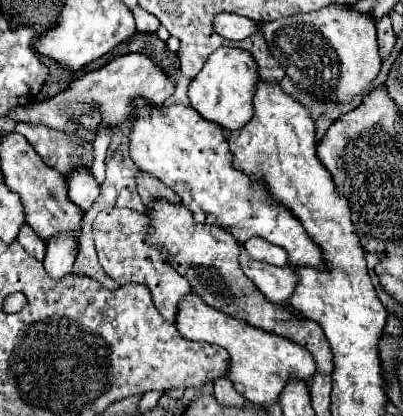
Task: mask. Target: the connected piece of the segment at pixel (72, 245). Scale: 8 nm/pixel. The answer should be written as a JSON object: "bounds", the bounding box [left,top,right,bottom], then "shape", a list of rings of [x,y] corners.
{"bounds":[45,233,79,277],"shape":[[[57,233],[47,241],[45,247],[45,271],[53,277],[65,277],[73,271],[73,263],[79,253],[79,241],[73,233]]]}

